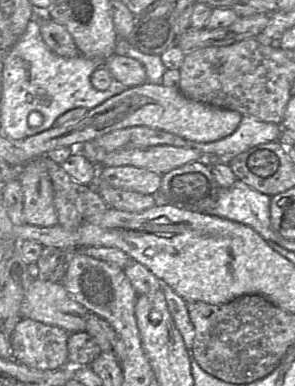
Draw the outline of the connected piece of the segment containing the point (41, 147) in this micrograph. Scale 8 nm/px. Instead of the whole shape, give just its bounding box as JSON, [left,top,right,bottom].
[17,83,242,164]

